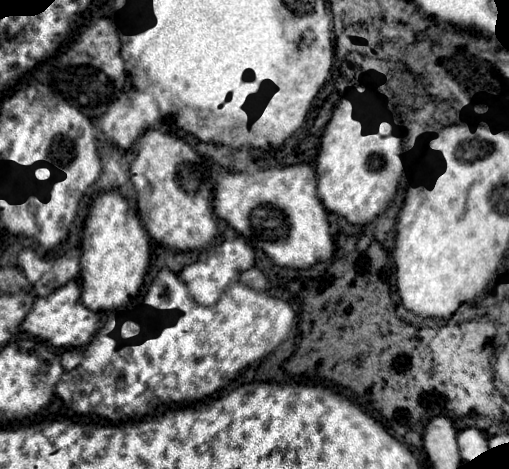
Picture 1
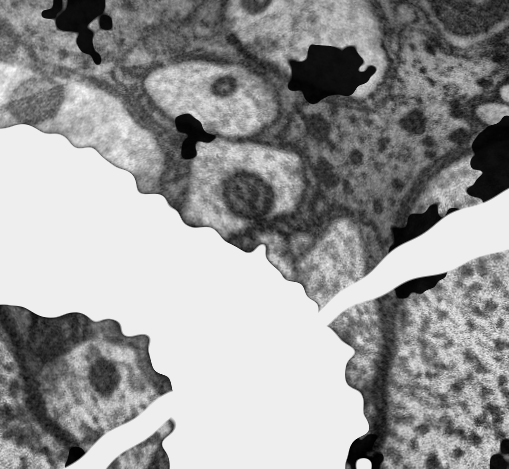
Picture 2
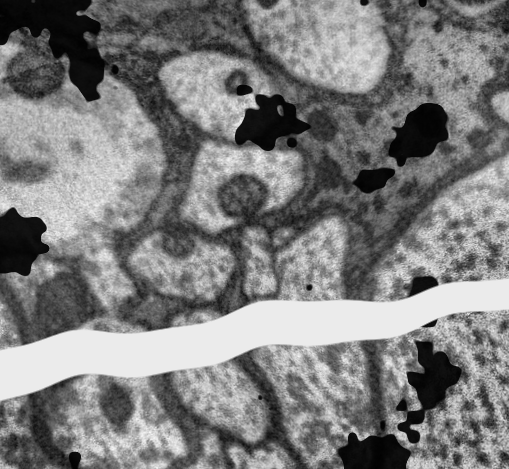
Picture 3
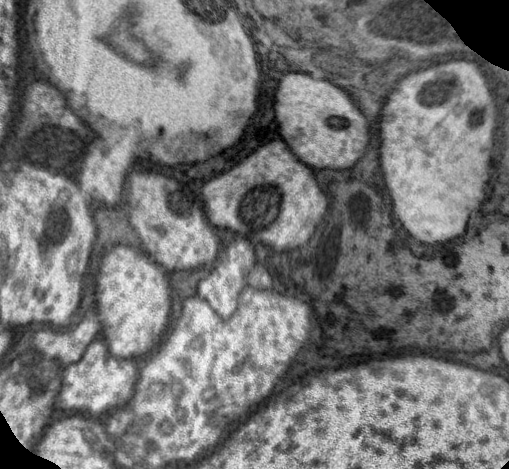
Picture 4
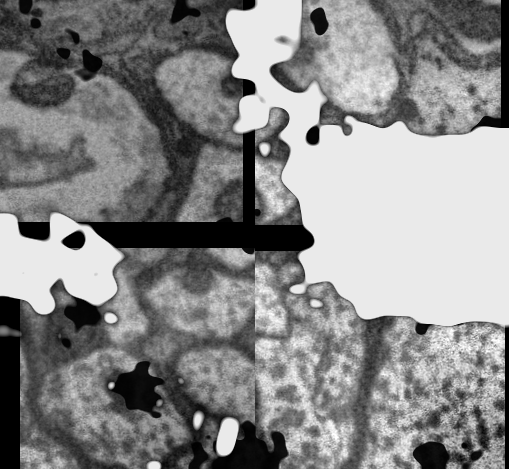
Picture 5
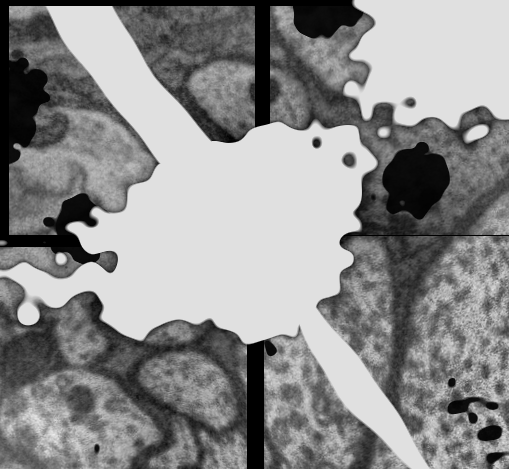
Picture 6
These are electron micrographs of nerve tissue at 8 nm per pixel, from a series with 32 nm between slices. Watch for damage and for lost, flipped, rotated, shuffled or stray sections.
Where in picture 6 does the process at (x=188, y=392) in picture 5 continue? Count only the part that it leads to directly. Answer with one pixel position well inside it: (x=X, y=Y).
(x=189, y=380)

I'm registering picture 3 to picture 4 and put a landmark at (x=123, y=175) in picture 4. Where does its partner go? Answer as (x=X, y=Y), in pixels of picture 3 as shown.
(x=123, y=268)

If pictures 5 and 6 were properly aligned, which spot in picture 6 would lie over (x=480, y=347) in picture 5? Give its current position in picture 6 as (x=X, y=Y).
(x=508, y=313)

